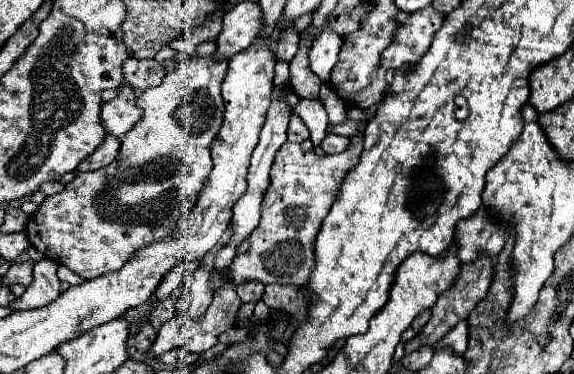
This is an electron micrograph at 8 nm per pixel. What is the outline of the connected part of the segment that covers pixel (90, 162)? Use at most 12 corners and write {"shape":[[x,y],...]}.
{"shape":[[113,135],[77,167],[77,171],[97,171],[119,155],[121,141]]}

